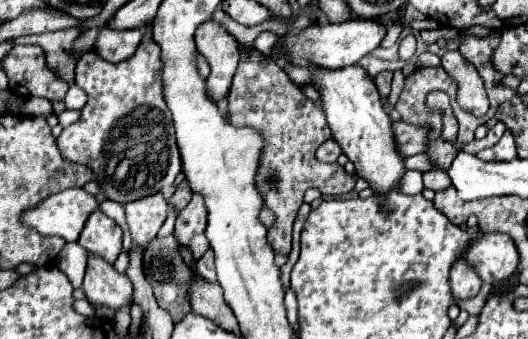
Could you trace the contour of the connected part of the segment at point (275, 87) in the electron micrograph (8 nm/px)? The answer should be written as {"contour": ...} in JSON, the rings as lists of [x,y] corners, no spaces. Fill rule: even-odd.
{"contour":[[[241,50],[239,68],[229,90],[229,118],[235,126],[253,126],[261,130],[265,138],[259,166],[259,190],[265,196],[265,206],[277,216],[267,236],[277,254],[289,254],[291,226],[303,204],[303,194],[309,188],[317,188],[321,194],[329,196],[347,194],[355,186],[355,174],[347,174],[337,162],[328,164],[315,158],[315,150],[331,138],[331,128],[323,110],[311,102],[281,68],[275,68],[275,64],[271,64],[271,68],[259,68],[259,56],[263,54],[257,50]]]}

